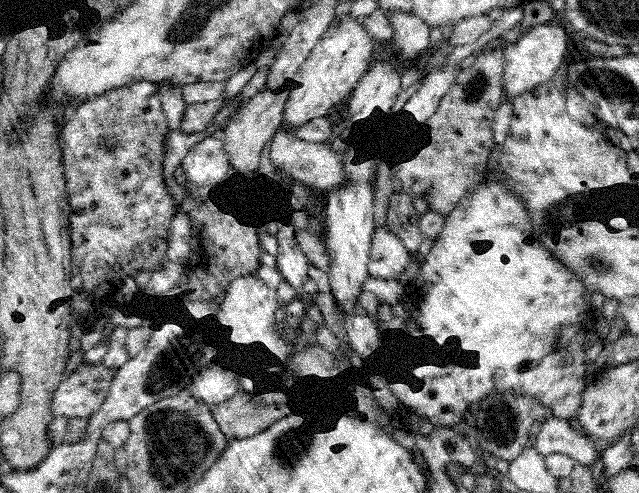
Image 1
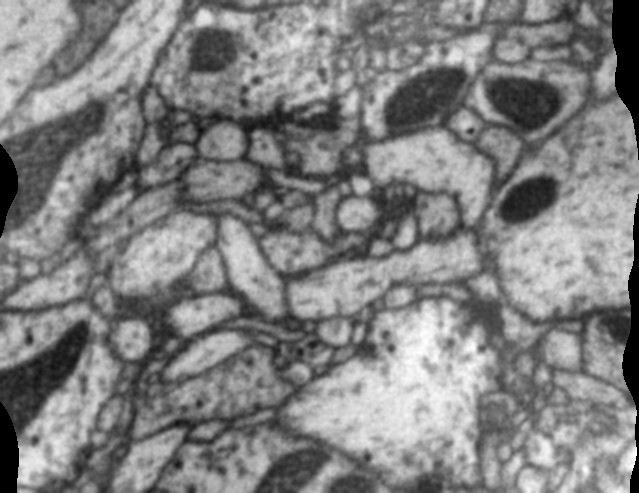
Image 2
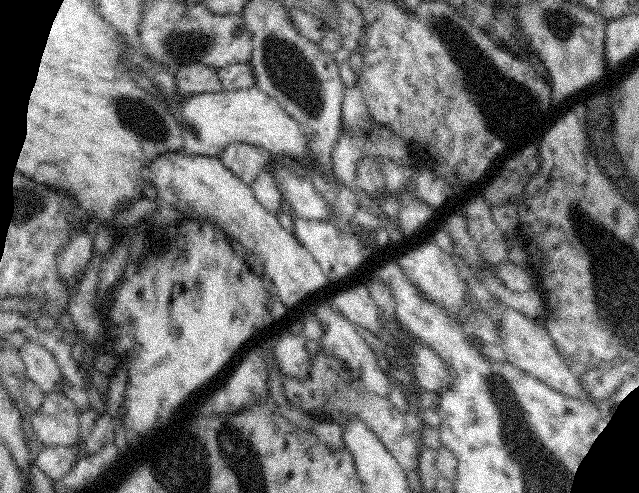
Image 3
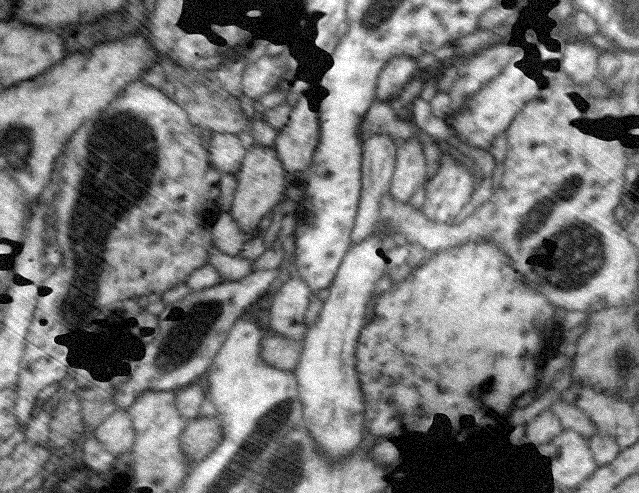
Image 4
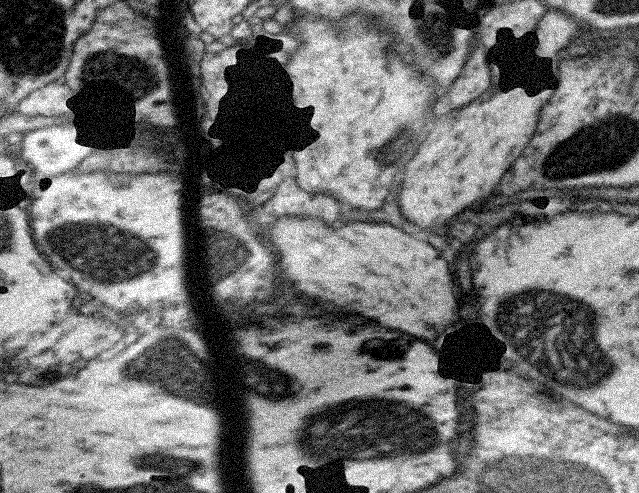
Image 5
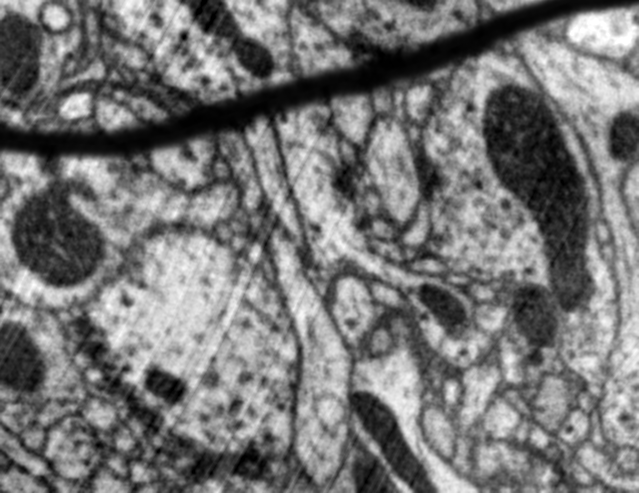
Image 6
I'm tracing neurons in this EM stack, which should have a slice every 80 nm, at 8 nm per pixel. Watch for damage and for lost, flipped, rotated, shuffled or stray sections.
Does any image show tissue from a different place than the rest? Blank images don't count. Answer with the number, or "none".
5

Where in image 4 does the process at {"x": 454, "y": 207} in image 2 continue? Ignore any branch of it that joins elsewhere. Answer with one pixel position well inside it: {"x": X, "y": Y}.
{"x": 275, "y": 351}

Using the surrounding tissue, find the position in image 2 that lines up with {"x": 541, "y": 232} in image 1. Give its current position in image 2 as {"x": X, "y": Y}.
{"x": 310, "y": 455}

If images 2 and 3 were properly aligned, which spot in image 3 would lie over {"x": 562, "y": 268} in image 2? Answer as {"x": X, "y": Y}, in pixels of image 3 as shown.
{"x": 93, "y": 168}

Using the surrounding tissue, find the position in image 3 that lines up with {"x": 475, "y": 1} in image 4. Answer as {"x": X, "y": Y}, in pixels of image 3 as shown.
{"x": 468, "y": 462}

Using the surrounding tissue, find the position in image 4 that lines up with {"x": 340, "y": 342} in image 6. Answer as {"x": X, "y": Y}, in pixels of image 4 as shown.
{"x": 303, "y": 353}

